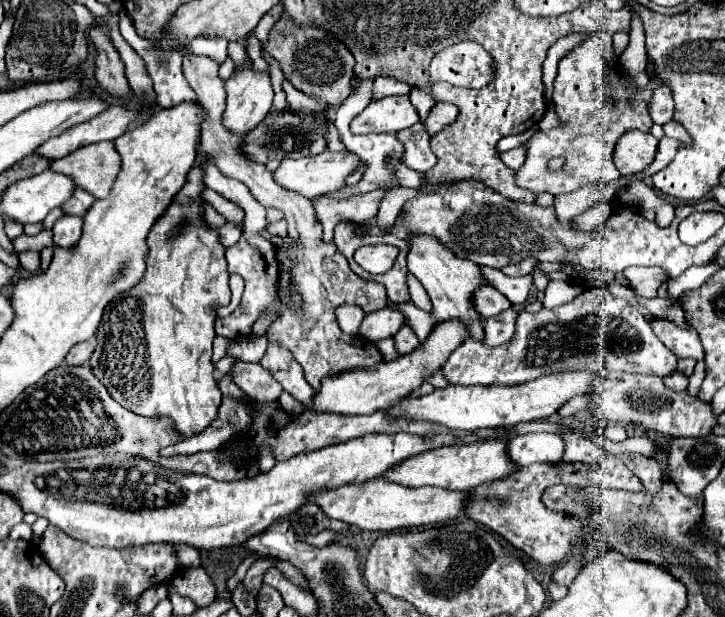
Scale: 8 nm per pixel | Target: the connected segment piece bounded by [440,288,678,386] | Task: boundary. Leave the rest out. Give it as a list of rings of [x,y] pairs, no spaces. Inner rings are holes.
[[[590,288],[564,306],[540,310],[536,314],[522,310],[516,322],[514,338],[496,348],[466,338],[444,362],[440,372],[450,384],[462,386],[492,386],[492,384],[522,384],[544,374],[588,370],[652,374],[658,378],[670,376],[676,370],[678,358],[656,340],[646,318],[628,304],[626,298],[616,298],[602,288]]]

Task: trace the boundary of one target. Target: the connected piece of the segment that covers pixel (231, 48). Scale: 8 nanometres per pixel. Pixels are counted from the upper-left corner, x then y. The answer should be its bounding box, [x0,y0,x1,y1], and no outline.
[228,42,246,68]

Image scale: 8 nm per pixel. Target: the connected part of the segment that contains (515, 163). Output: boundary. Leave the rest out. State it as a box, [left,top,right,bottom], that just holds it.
[500,146,526,170]

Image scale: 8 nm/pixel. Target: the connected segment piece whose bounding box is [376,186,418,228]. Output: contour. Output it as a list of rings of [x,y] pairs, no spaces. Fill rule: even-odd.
[[[394,186],[392,190],[388,190],[386,196],[384,196],[384,200],[382,200],[382,204],[380,204],[380,210],[376,214],[378,226],[380,228],[392,226],[394,220],[396,220],[396,216],[398,216],[398,212],[400,212],[400,208],[402,208],[402,204],[406,200],[412,200],[416,194],[418,194],[418,190],[414,190],[414,188],[402,188],[402,186]]]

